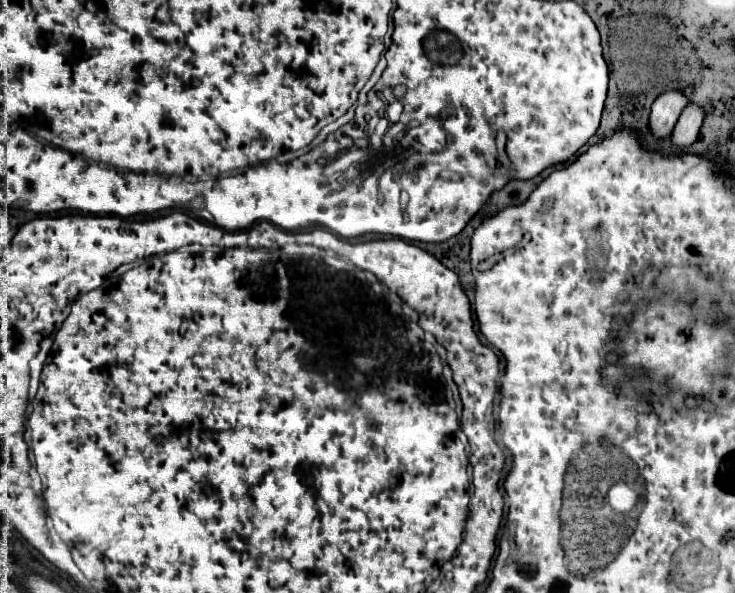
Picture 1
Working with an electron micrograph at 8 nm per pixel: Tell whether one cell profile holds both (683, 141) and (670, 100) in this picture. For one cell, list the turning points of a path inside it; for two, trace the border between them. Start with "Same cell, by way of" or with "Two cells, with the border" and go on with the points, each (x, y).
Two cells, with the border (670, 136), (683, 109), (690, 105), (690, 102)

